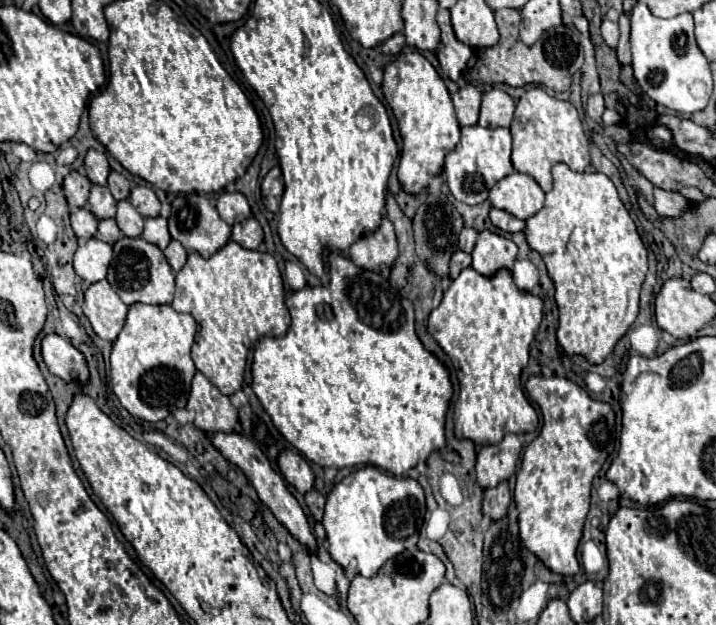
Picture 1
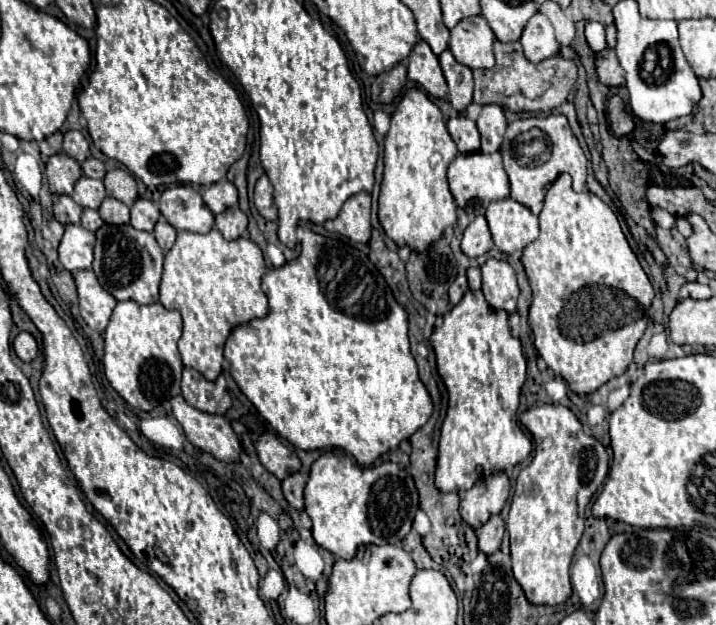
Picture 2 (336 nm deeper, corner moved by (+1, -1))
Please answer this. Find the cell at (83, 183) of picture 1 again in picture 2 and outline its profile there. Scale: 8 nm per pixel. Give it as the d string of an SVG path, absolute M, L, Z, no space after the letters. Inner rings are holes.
M59 152L47 158L45 174L47 174L49 190L53 194L71 194L77 178L81 176L81 166L71 156Z

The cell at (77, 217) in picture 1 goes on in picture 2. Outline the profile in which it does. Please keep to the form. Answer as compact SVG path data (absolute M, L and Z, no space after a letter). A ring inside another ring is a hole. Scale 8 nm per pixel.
M67 194L53 198L53 216L61 224L79 224L81 210L83 208L77 202L73 202Z

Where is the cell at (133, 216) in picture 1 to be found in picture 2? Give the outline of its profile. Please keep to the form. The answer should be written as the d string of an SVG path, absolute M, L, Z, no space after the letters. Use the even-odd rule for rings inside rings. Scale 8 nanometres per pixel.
M105 198L99 206L99 214L107 224L127 224L129 222L129 206L115 198Z

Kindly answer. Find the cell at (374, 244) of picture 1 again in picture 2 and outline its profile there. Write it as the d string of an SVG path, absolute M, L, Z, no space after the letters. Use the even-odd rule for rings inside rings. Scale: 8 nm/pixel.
M359 192L343 204L337 218L323 224L329 232L343 234L353 242L369 242L371 238L371 194Z

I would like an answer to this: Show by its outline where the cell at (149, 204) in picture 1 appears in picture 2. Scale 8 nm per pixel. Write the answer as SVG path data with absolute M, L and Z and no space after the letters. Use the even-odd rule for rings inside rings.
M115 168L115 170L109 170L103 178L103 184L105 184L105 190L111 198L117 198L121 200L123 204L131 206L135 200L137 200L137 184L133 180L133 176L121 168Z

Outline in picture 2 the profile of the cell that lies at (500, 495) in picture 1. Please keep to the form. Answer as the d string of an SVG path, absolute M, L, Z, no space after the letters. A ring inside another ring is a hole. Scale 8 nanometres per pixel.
M499 514L493 516L493 518L489 518L489 522L485 526L481 526L481 528L475 530L477 540L479 540L479 550L483 554L487 554L487 556L493 554L495 550L499 550L501 538L503 538L503 530L505 530L505 524L503 524L503 520L501 520Z

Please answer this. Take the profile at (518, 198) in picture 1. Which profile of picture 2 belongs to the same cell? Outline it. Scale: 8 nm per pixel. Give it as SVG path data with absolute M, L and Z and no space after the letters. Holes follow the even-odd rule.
M507 198L501 202L491 202L485 218L495 242L495 248L503 254L521 252L539 236L539 222L525 206Z

